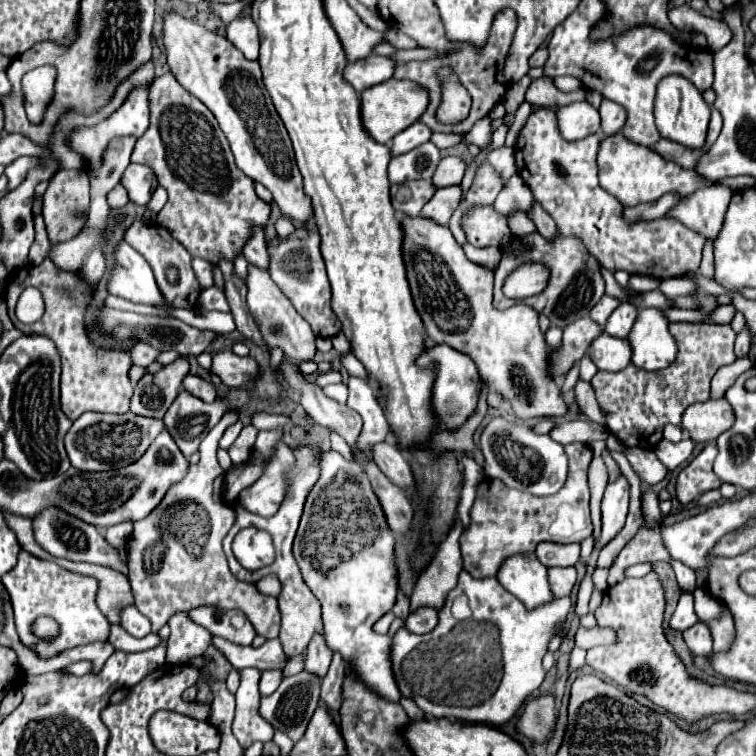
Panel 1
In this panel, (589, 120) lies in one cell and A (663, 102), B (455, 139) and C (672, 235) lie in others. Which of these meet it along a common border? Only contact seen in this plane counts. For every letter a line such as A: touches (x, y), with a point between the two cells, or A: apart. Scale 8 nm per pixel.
A: apart
B: apart
C: touches (566, 138)

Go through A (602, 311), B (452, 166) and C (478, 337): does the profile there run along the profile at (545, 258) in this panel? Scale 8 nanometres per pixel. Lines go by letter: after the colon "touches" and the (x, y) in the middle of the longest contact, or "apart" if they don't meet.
A: touches (595, 305)
B: apart
C: touches (510, 306)

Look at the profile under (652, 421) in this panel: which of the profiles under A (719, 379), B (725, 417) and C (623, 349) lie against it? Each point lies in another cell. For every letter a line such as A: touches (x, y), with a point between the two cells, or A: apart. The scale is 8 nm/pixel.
A: touches (715, 373)
B: touches (689, 405)
C: touches (616, 370)

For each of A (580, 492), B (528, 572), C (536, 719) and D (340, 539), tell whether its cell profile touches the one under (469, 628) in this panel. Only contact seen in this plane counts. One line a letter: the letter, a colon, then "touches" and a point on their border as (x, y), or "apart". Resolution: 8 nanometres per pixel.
A: touches (477, 577)
B: touches (518, 598)
C: touches (525, 703)
D: touches (391, 668)

